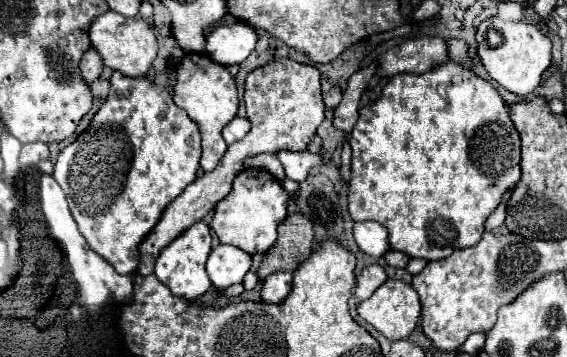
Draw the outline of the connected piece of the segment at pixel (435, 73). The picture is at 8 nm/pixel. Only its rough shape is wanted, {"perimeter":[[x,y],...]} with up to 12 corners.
{"perimeter":[[394,75],[350,137],[348,209],[392,249],[472,247],[520,181],[500,93]]}

